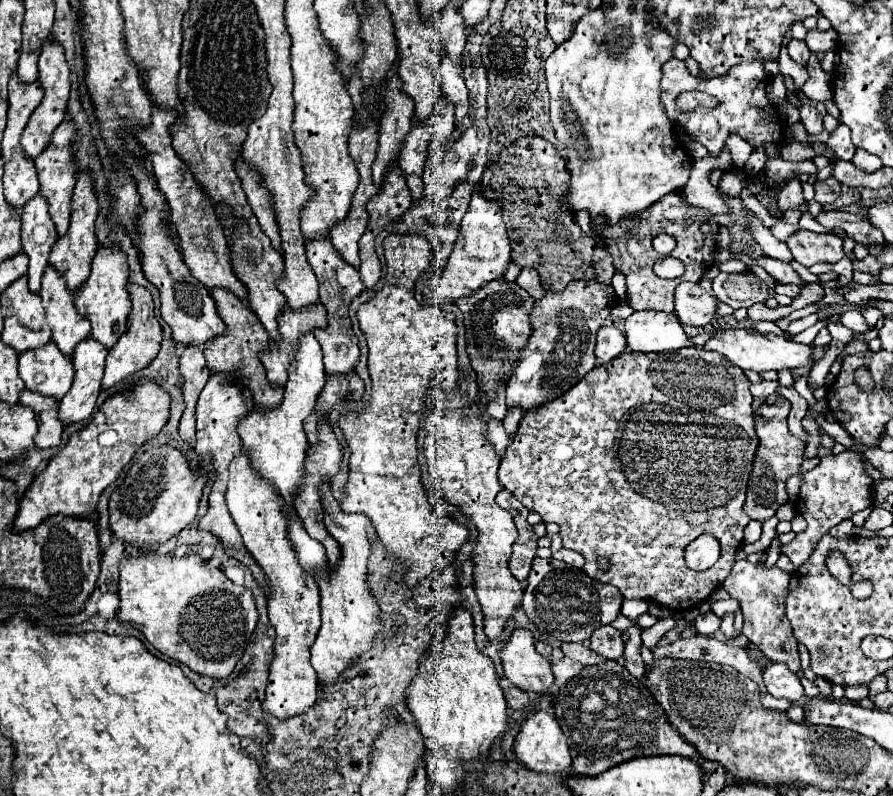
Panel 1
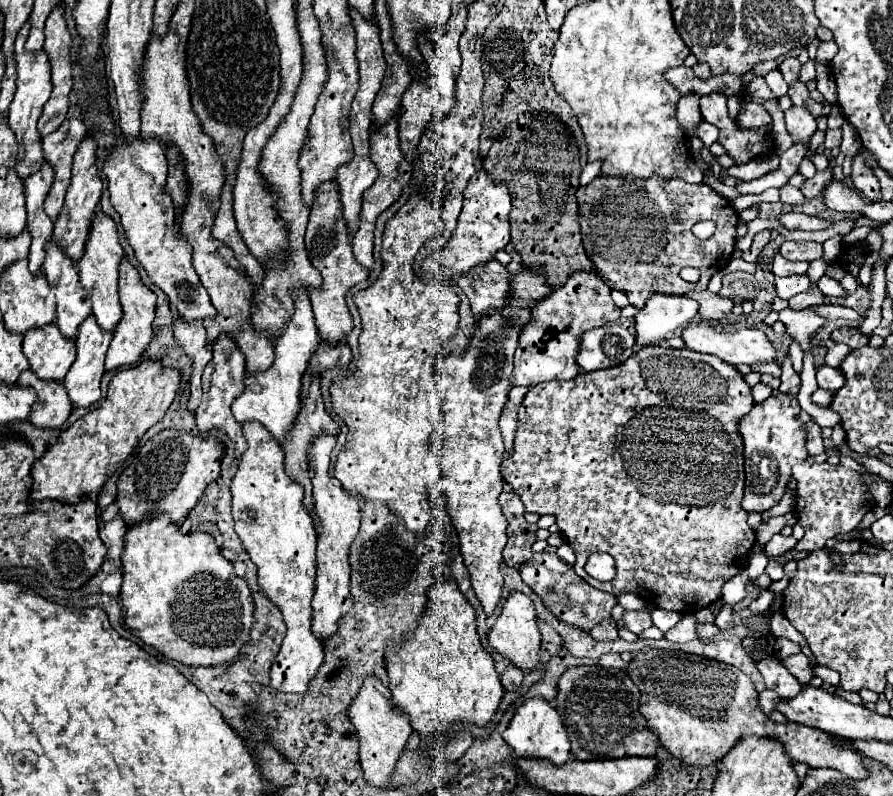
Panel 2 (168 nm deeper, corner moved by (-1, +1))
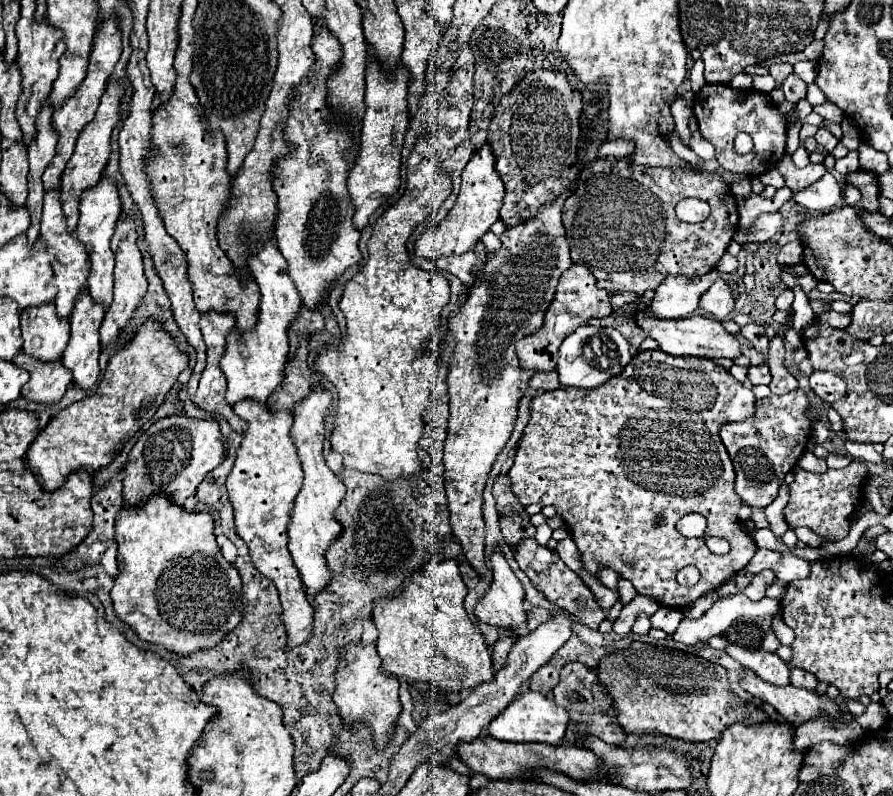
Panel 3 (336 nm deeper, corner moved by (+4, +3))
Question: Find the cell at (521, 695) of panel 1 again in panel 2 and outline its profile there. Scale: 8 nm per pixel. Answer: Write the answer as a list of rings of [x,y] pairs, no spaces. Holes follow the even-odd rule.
[[[509,666],[509,670],[501,676],[501,684],[505,690],[509,692],[517,692],[521,688],[521,682],[523,682],[523,670],[515,668],[515,666]]]

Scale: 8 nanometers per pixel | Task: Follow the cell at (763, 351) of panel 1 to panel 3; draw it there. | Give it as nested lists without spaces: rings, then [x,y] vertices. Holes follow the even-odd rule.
[[[650,310],[634,312],[634,322],[658,342],[658,348],[672,356],[698,356],[698,358],[736,358],[740,356],[740,342],[736,336],[728,334],[718,320],[702,314],[694,314],[682,320],[664,320],[654,316]]]

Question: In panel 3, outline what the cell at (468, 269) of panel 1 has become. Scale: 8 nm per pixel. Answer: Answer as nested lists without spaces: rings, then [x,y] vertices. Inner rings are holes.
[[[484,144],[472,160],[466,164],[462,172],[462,186],[456,204],[448,212],[448,216],[438,222],[434,228],[426,230],[418,240],[416,240],[416,256],[424,256],[428,260],[436,260],[440,256],[454,256],[470,250],[482,234],[490,230],[490,226],[498,220],[498,212],[502,208],[502,198],[504,198],[504,182],[500,174],[494,170],[494,154],[490,150],[490,144]]]

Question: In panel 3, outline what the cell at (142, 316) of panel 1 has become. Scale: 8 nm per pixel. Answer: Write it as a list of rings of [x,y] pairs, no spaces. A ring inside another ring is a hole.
[[[126,212],[120,214],[116,228],[114,228],[114,236],[112,236],[112,252],[116,256],[116,268],[114,268],[114,300],[112,304],[106,308],[104,320],[100,324],[100,344],[106,346],[110,342],[114,342],[120,334],[120,330],[128,324],[128,320],[132,318],[138,300],[144,298],[146,294],[146,276],[144,276],[144,268],[142,268],[142,254],[138,250],[138,232],[136,232],[136,224],[130,216],[126,216]]]

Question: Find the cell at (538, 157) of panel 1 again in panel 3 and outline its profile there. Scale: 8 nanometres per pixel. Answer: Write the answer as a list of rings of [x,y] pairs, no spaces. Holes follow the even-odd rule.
[[[536,70],[522,76],[522,80],[514,86],[510,94],[500,100],[500,106],[494,112],[494,118],[488,128],[488,142],[496,156],[496,172],[504,180],[506,196],[504,206],[500,210],[500,218],[506,226],[516,226],[526,218],[536,216],[538,208],[550,200],[554,200],[562,190],[574,186],[578,178],[576,152],[580,140],[580,110],[582,110],[582,94],[574,88],[566,74],[560,70]]]

